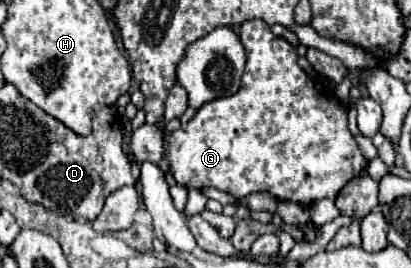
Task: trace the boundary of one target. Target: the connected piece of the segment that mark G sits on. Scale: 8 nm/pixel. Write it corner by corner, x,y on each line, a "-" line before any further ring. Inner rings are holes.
255,18
243,22
239,38
247,54
239,92
203,104
187,124
167,136
165,158
171,174
177,184
185,188
211,186
235,198
253,192
269,192
277,200
291,200
305,206
323,198
335,198
351,178
359,176
359,164
361,174
369,164
347,128
347,110
341,106
333,90
315,84
305,70
299,68
295,48
287,40
273,36
263,20

